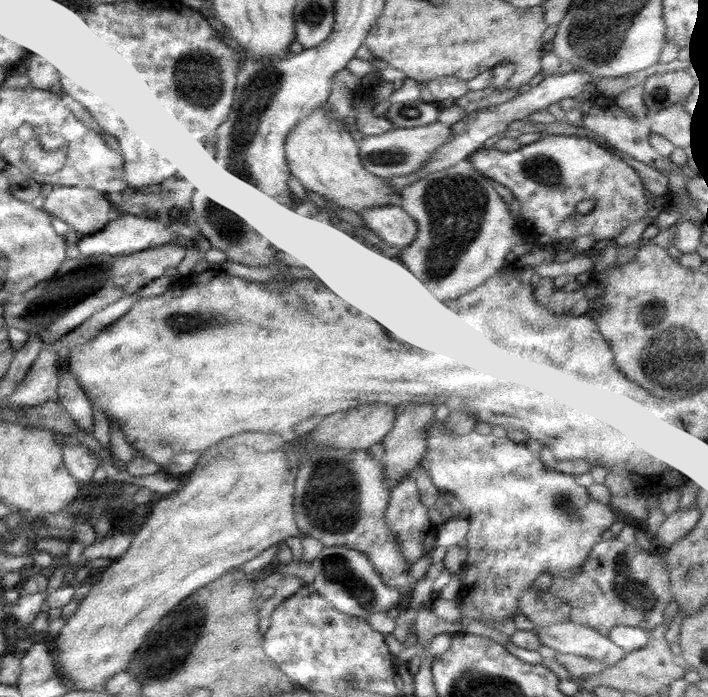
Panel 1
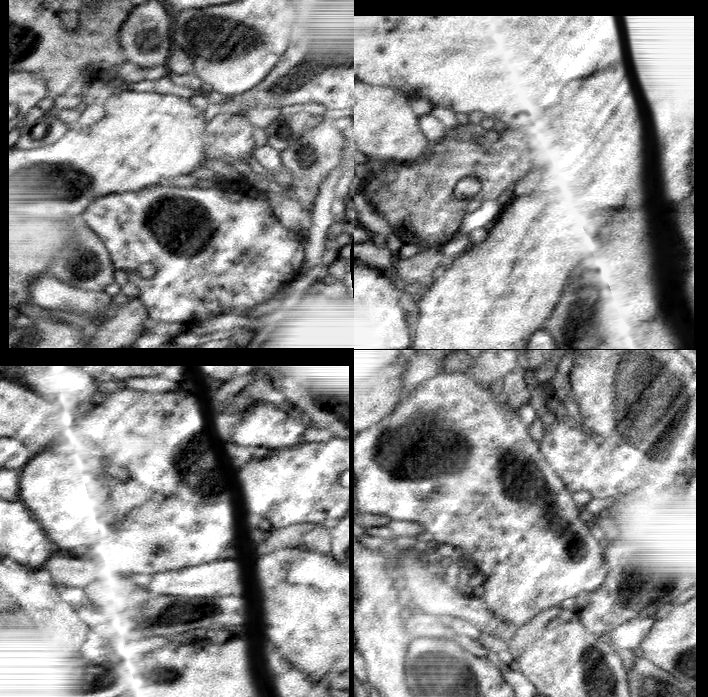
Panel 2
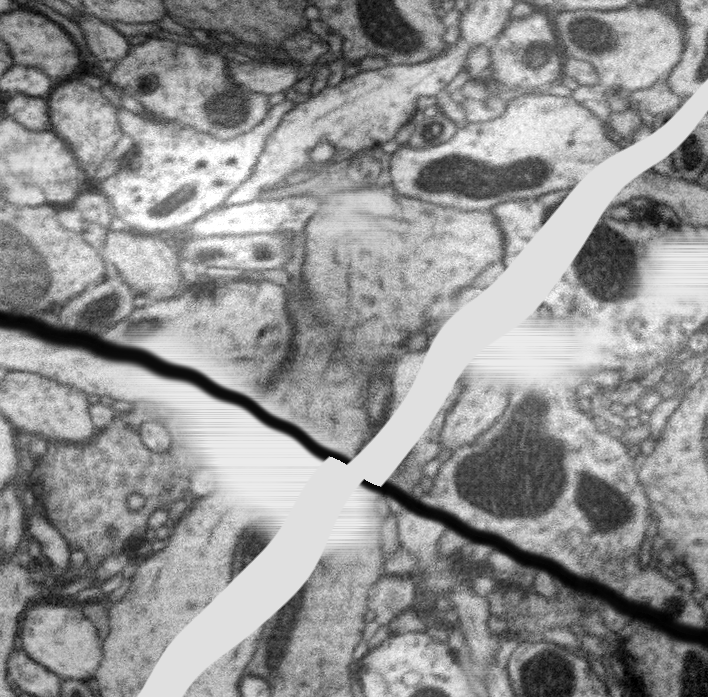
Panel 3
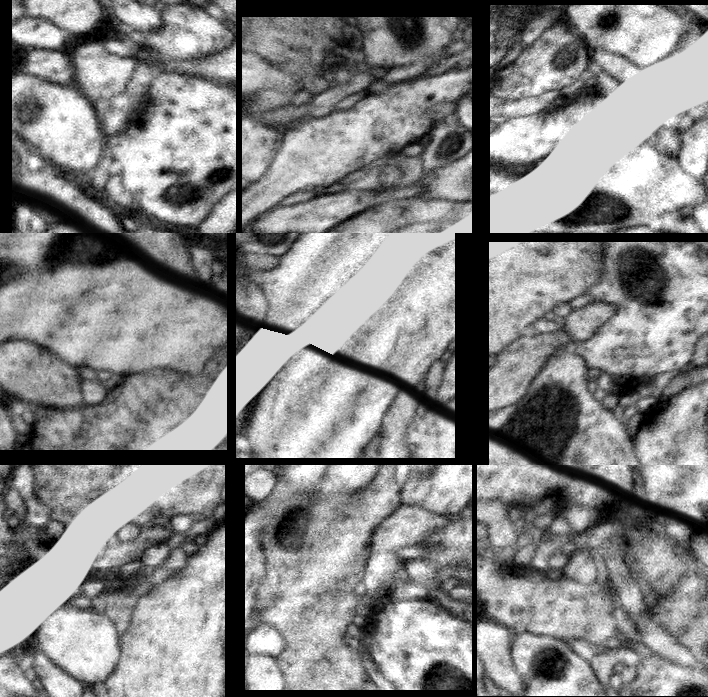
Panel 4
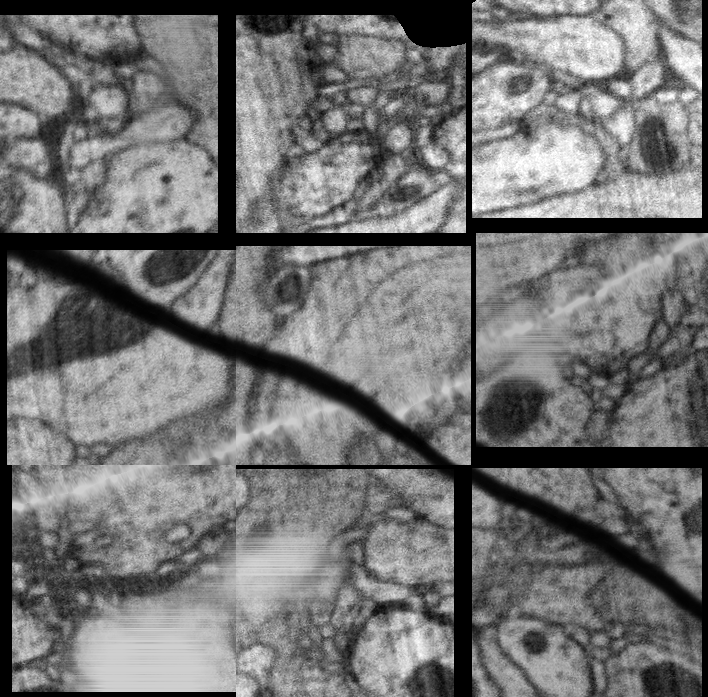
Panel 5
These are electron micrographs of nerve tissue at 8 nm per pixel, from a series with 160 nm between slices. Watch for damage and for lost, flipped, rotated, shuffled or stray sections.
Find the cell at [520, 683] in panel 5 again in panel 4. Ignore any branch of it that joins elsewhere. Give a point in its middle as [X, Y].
[492, 643]

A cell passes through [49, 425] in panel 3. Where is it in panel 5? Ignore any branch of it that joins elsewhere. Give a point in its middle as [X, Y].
[28, 448]

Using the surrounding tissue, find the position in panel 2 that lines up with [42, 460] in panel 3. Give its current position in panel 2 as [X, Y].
[362, 169]

